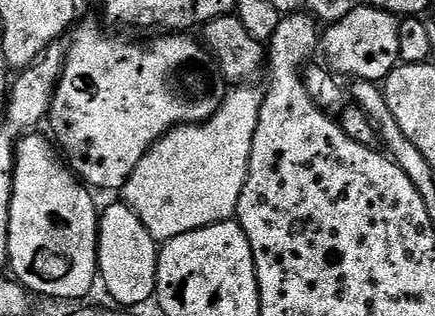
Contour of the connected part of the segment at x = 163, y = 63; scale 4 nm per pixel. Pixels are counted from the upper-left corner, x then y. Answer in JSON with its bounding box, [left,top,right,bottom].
[47,23,227,192]

